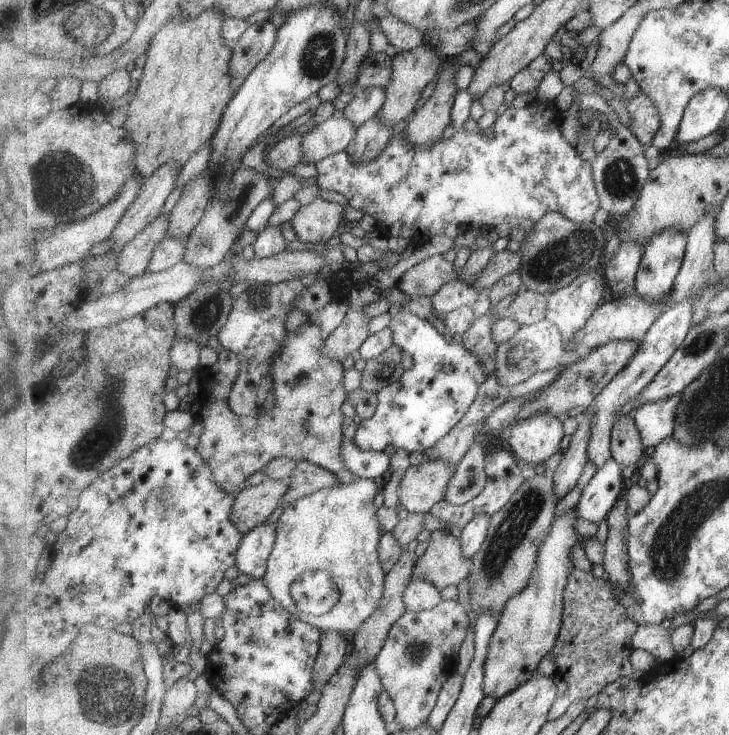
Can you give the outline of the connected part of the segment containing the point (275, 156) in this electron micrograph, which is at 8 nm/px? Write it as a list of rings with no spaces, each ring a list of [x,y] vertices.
[[[293,134],[281,139],[267,157],[264,157],[265,163],[273,169],[284,171],[285,174],[292,172],[294,166],[302,162],[304,140],[305,134],[300,136]]]

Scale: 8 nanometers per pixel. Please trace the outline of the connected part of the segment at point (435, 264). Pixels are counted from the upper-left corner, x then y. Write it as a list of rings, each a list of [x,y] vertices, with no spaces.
[[[437,254],[427,258],[423,263],[412,267],[398,280],[396,287],[410,298],[433,297],[446,283],[461,279],[461,272],[457,271],[453,263],[445,261]]]

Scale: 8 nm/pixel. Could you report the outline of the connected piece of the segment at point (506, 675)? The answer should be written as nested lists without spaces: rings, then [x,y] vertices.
[[[571,510],[569,514],[563,514],[554,520],[547,540],[541,544],[537,568],[529,586],[521,594],[513,596],[499,616],[499,626],[491,639],[489,654],[485,660],[483,690],[487,696],[493,696],[499,701],[529,682],[539,662],[546,658],[558,643],[565,608],[563,592],[574,568],[571,554],[573,548],[580,543],[579,532],[575,529],[577,518],[577,511]]]

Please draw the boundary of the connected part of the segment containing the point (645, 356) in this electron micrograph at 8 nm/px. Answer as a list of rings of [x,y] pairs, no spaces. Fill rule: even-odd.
[[[693,298],[693,300],[677,304],[673,308],[667,308],[662,316],[657,319],[657,322],[649,328],[649,332],[641,341],[641,348],[633,356],[633,360],[630,360],[626,368],[611,380],[588,409],[593,412],[593,430],[591,430],[593,436],[591,442],[589,442],[588,455],[589,460],[597,468],[603,468],[607,462],[612,460],[612,428],[617,416],[625,408],[625,404],[637,398],[642,390],[645,390],[655,380],[661,369],[671,360],[671,356],[677,352],[677,348],[685,342],[685,338],[687,338],[687,334],[693,326],[695,304],[697,304],[697,300]]]

